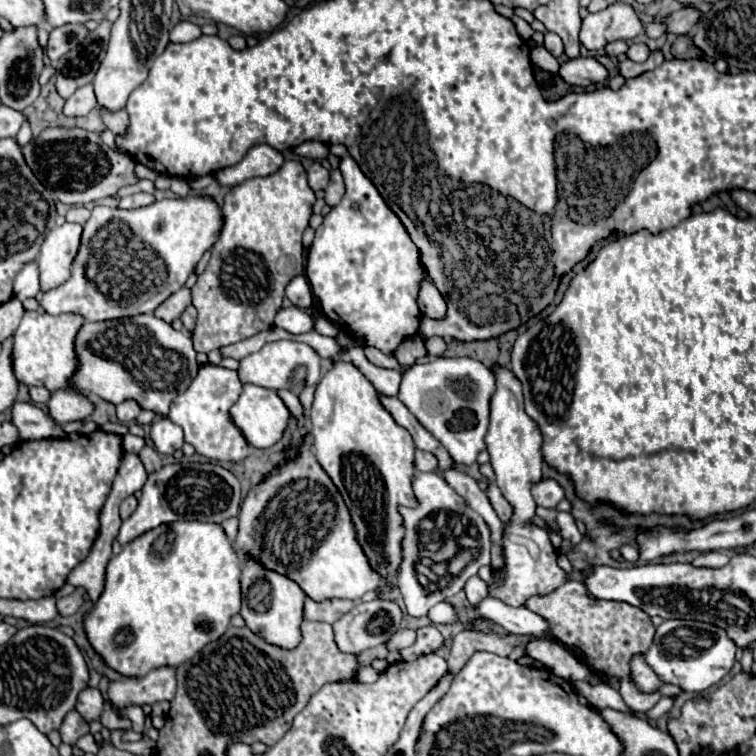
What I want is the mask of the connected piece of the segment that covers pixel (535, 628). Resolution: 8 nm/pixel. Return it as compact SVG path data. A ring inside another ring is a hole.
M486 596L480 604L476 604L472 608L482 618L488 618L488 620L500 624L508 632L514 632L514 634L534 634L534 636L544 636L546 634L548 638L552 638L544 618L540 618L534 612L530 612L528 608L512 608L512 606L504 604L502 600L496 600L492 596Z

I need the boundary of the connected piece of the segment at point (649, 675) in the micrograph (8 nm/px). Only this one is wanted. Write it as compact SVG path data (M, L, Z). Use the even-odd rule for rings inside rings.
M644 654L632 656L630 670L632 670L630 676L632 676L632 680L640 692L650 694L650 692L656 692L660 686L664 686L664 684L660 684L660 678L656 676L656 672L652 672L652 668L648 668Z

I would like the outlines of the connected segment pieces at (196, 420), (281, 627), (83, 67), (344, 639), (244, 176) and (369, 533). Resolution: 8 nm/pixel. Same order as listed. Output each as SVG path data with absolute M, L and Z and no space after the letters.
M200 366L198 376L192 380L190 388L172 400L172 408L168 412L168 420L178 424L184 430L184 440L196 448L198 454L210 460L230 460L238 462L250 454L250 446L244 440L242 432L230 420L230 406L238 400L242 392L242 382L238 372L226 370L220 366Z
M240 556L242 560L242 618L246 626L260 634L266 642L282 646L282 648L296 648L300 644L300 624L304 620L302 606L304 606L304 590L288 576L280 576L278 572L268 572L260 568L256 560L248 560L248 556Z
M102 22L88 38L72 52L62 56L56 66L56 90L62 98L70 98L80 86L90 84L104 58L110 38L110 22Z
M392 600L360 602L352 608L352 612L344 614L340 620L334 622L336 644L342 652L350 652L350 654L364 652L372 646L378 646L378 644L386 642L400 628L400 622L402 622L402 610L396 602L392 602Z
M256 144L248 150L242 162L216 172L216 182L222 186L236 186L254 176L268 176L276 172L284 162L284 156L268 144Z
M336 360L322 374L316 386L314 402L310 408L310 434L316 458L340 490L356 524L358 542L370 558L372 568L384 576L394 576L400 564L400 540L404 536L404 524L398 514L398 506L416 506L416 498L412 492L414 440L410 432L406 428L400 428L396 420L392 420L392 414L380 404L374 384L354 364Z

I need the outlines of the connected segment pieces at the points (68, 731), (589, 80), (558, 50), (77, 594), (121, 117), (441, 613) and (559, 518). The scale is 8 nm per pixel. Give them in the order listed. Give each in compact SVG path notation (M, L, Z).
M70 710L60 726L60 734L62 734L62 742L66 744L74 744L80 736L88 734L88 722L76 712L76 710Z
M576 58L576 60L566 60L558 72L568 84L578 84L578 86L590 86L590 84L600 84L604 82L610 72L604 64L600 64L596 58Z
M546 32L544 46L546 46L546 50L548 50L552 56L556 56L556 58L562 58L562 56L564 56L564 44L562 44L562 40L560 40L558 34Z
M76 588L72 594L60 598L60 600L58 600L58 612L60 612L62 616L70 616L70 614L74 614L74 612L82 606L82 602L84 602L84 594L86 594L84 588Z
M98 106L98 114L100 114L102 122L106 124L106 128L112 130L114 134L122 134L126 130L126 126L128 126L128 114L126 114L124 108L120 112L108 112L106 108Z
M446 602L436 604L436 606L428 612L428 616L430 616L430 620L432 620L432 622L436 622L436 624L450 624L450 622L458 622L458 618L456 618L456 614L454 614L454 608L452 608L450 604L446 604Z
M558 512L558 514L556 514L556 524L558 524L558 534L560 534L564 540L568 540L568 542L574 544L574 546L582 542L582 534L578 532L572 514L568 514L568 512Z

